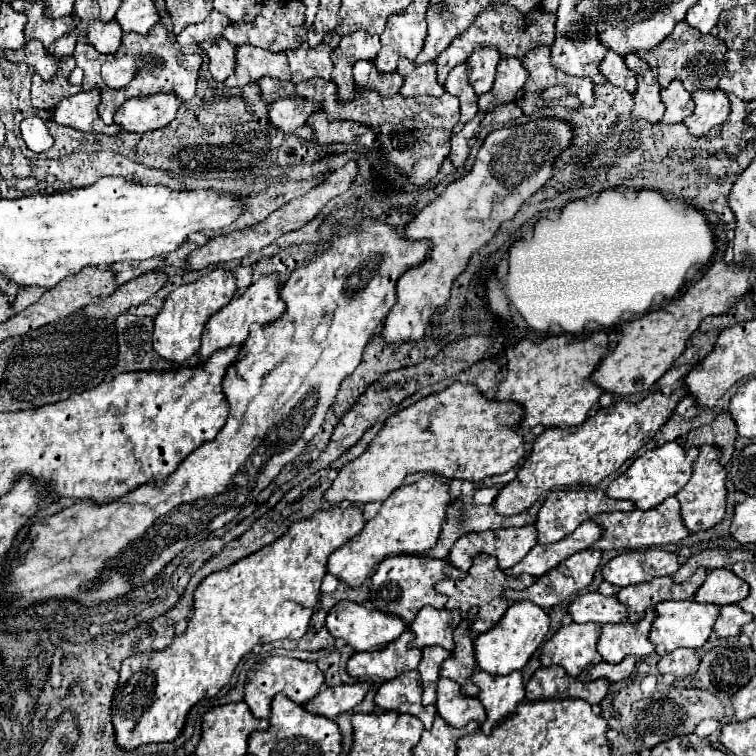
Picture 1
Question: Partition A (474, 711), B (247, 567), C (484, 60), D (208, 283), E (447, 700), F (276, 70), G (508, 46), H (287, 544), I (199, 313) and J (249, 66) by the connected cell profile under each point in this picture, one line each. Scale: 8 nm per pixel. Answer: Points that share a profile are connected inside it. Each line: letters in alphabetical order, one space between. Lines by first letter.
A E
B H
C
D I
F J
G

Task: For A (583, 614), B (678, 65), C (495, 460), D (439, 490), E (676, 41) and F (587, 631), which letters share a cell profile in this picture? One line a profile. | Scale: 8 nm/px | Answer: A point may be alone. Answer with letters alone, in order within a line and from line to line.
A
B E
C
D
F

